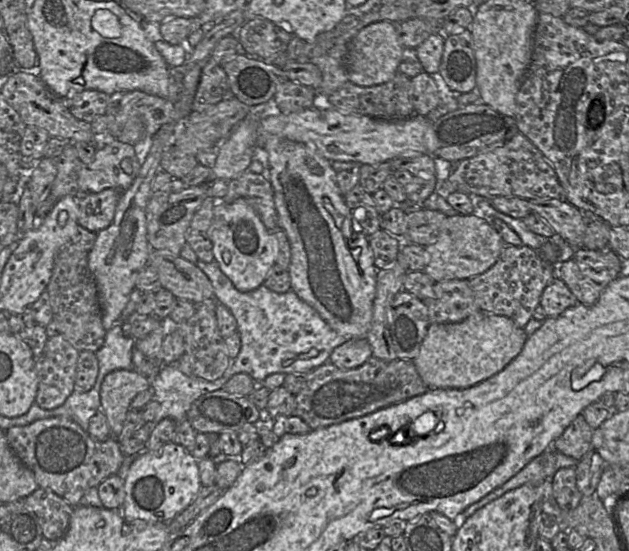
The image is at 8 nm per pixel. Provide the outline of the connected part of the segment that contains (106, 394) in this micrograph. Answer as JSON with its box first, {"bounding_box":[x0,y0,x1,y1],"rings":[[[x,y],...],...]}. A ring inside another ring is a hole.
{"bounding_box":[100,370,150,438],"rings":[[[115,370],[105,376],[100,389],[100,400],[110,437],[117,438],[121,433],[132,400],[150,388],[150,380],[139,372]]]}

